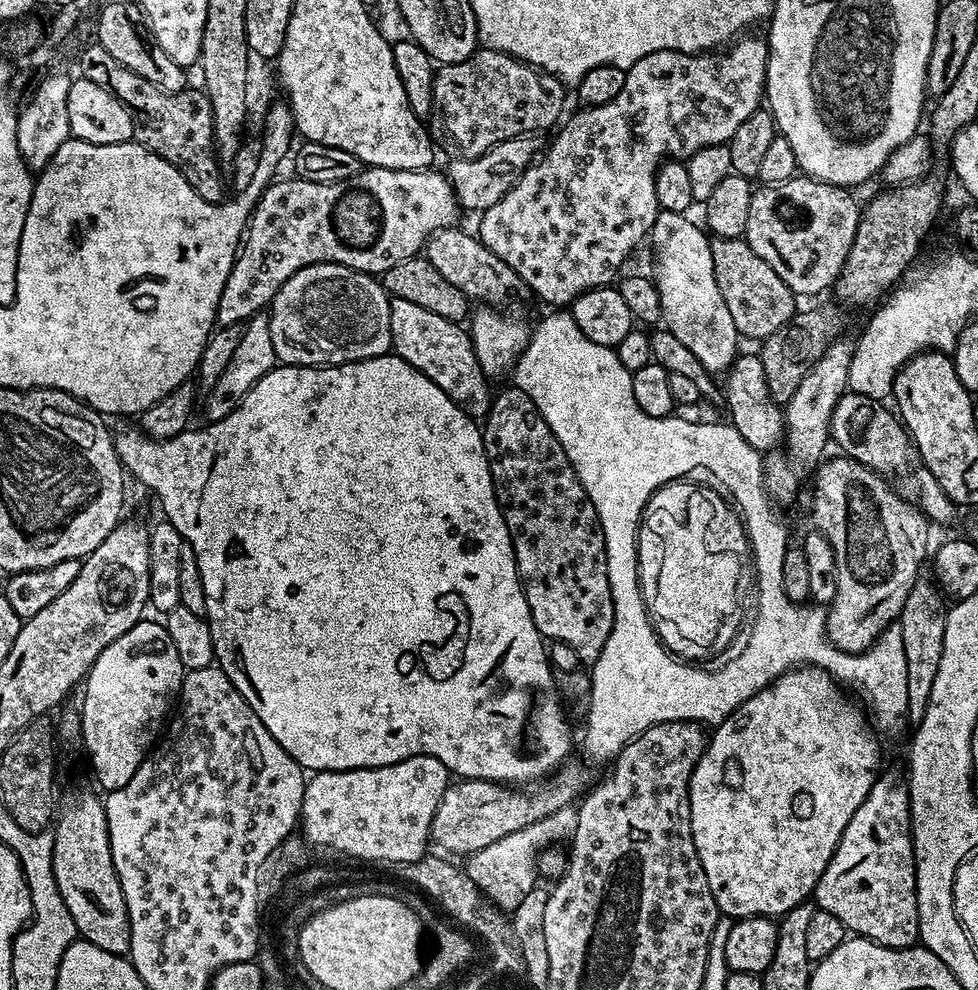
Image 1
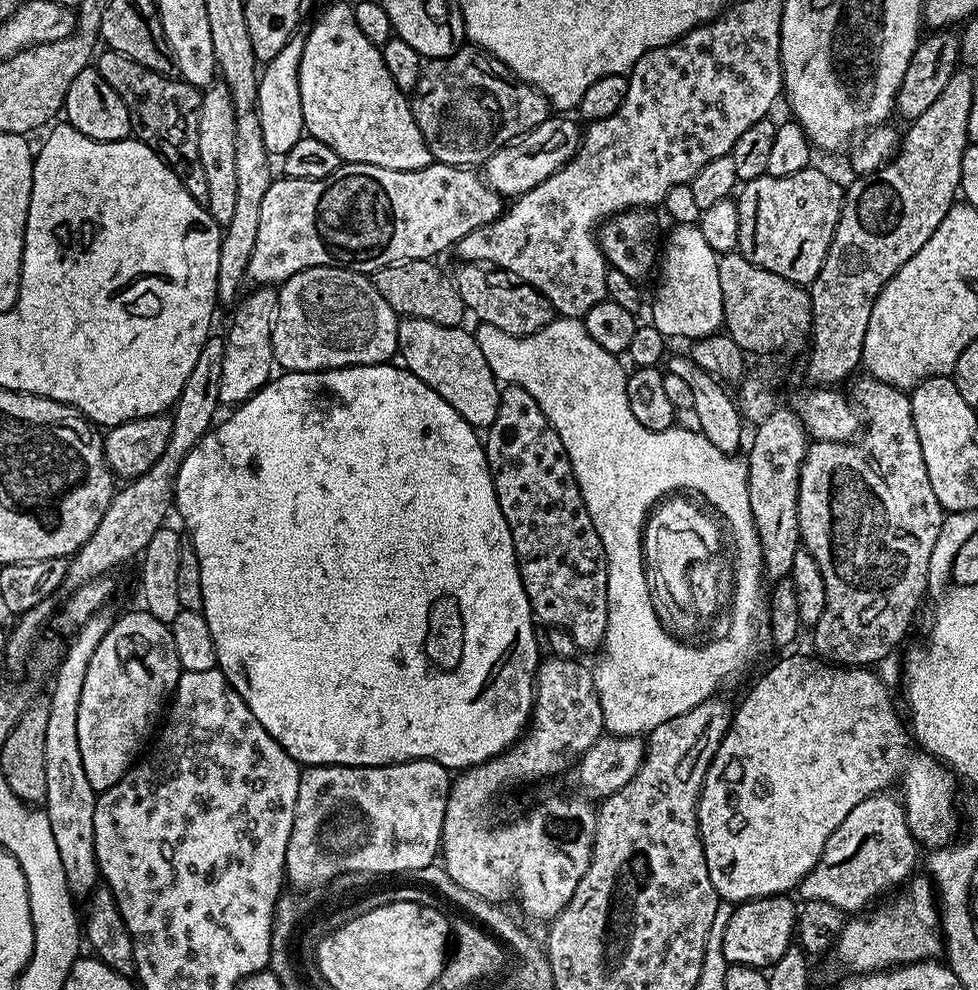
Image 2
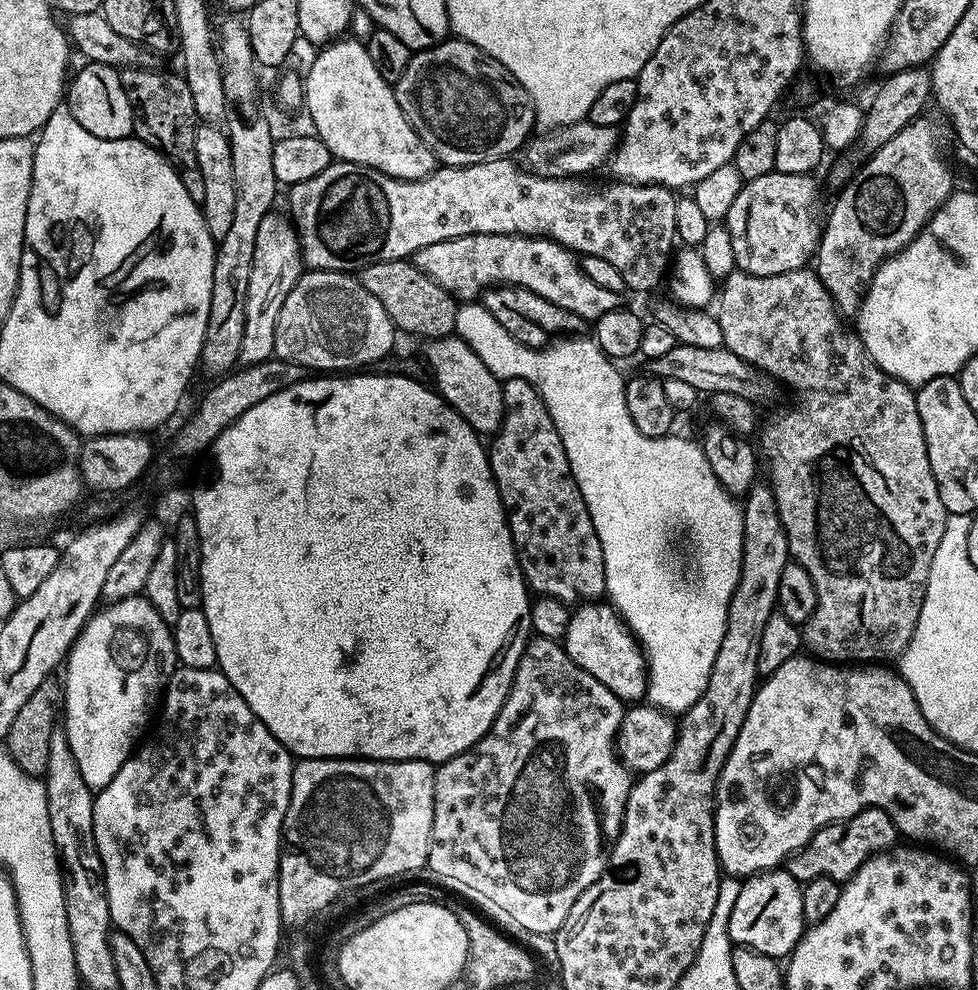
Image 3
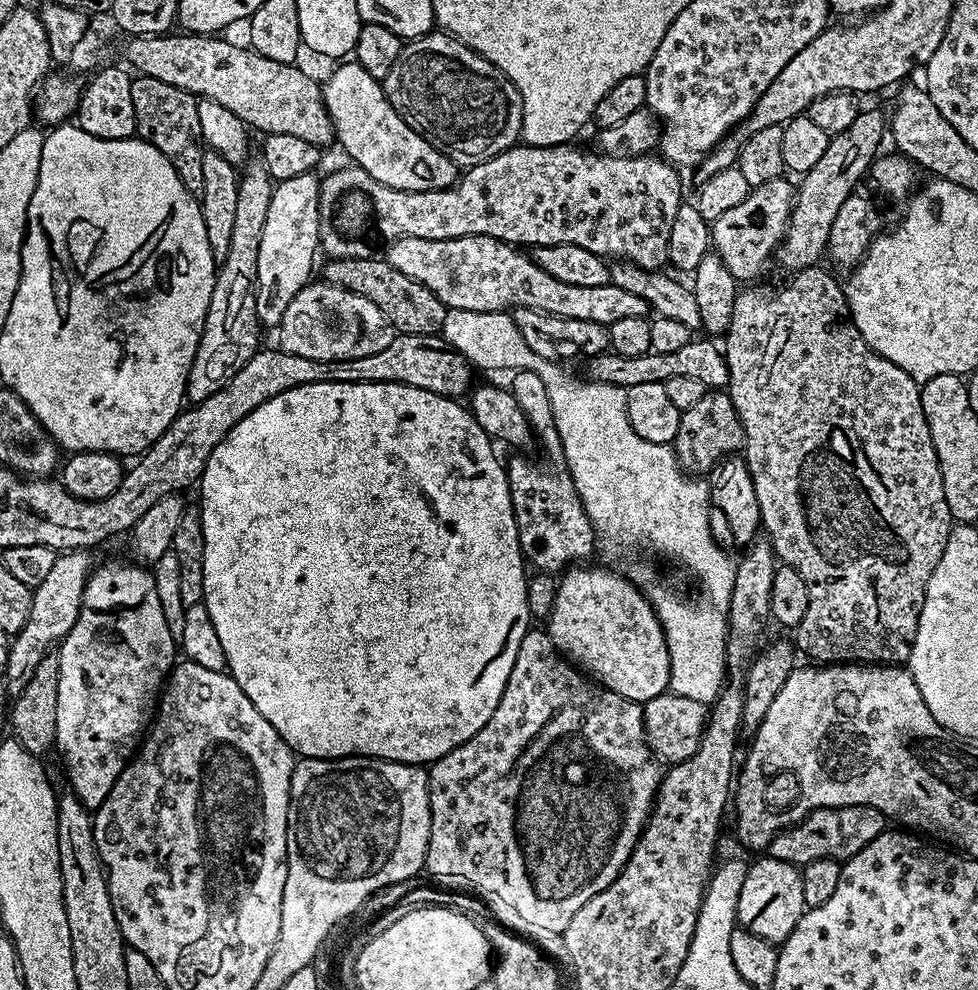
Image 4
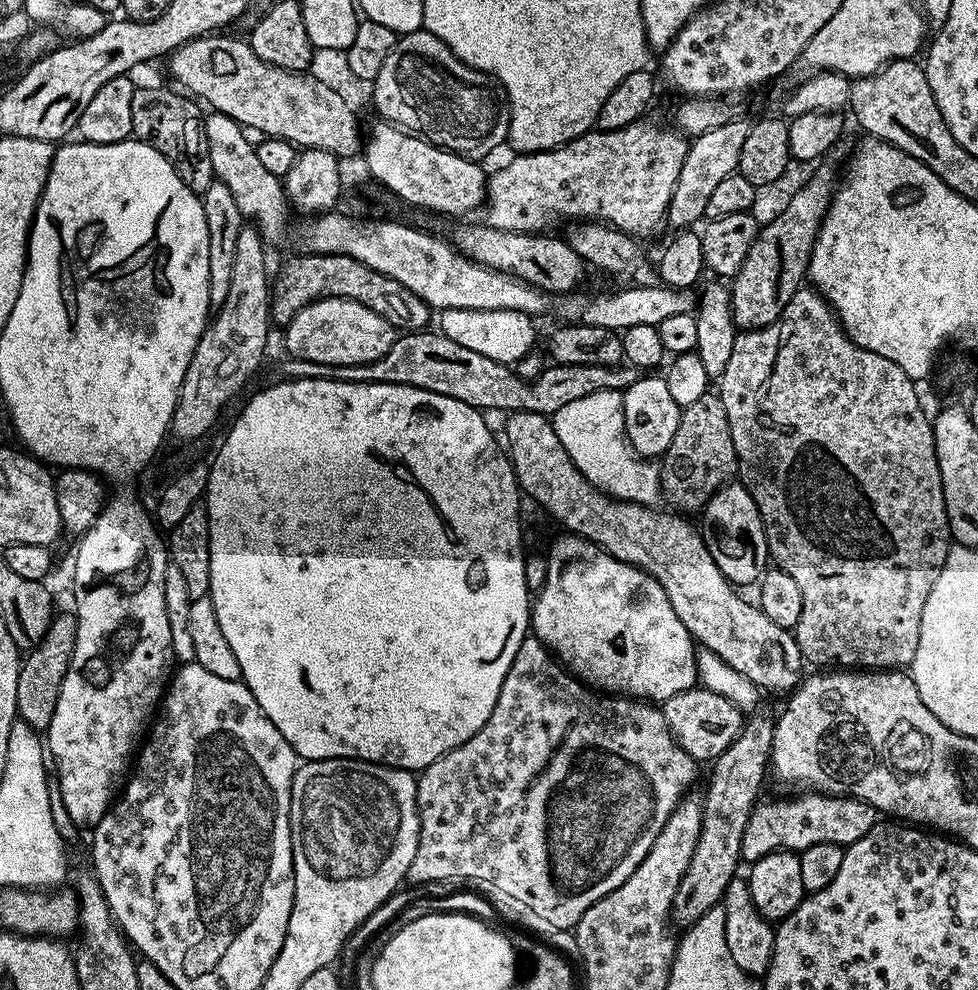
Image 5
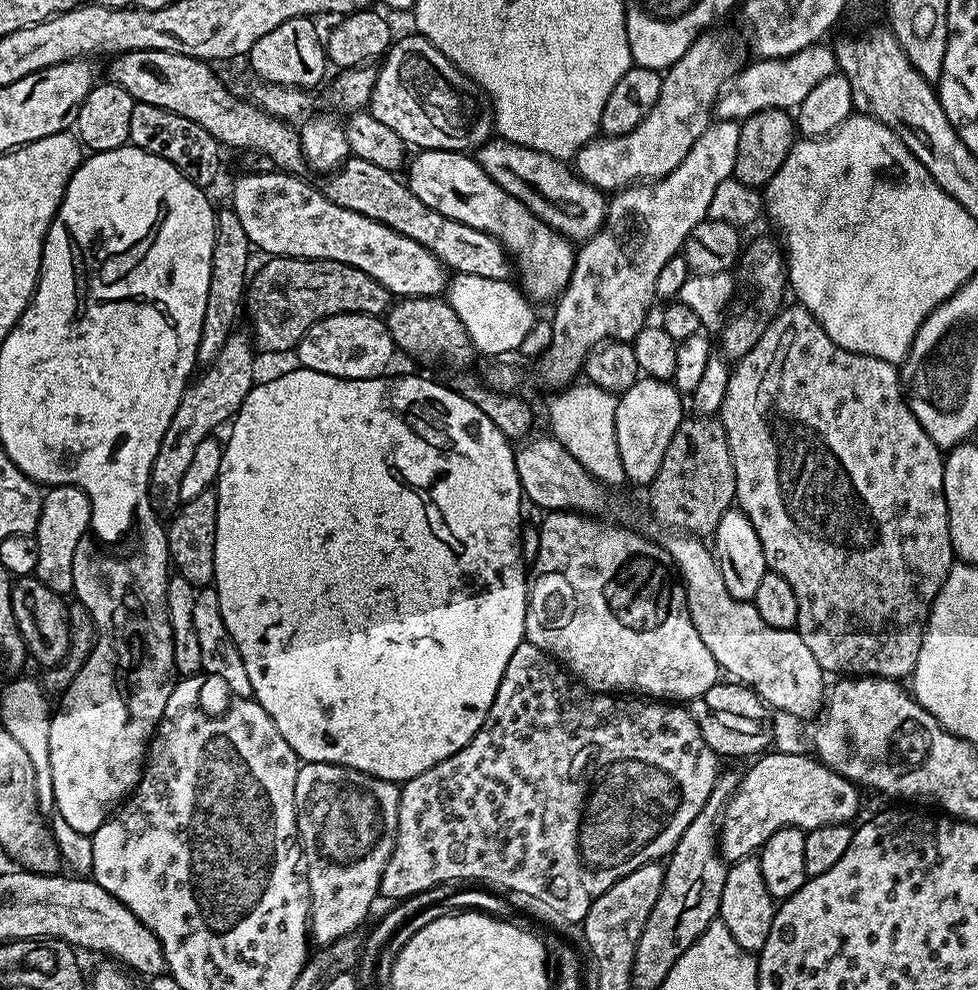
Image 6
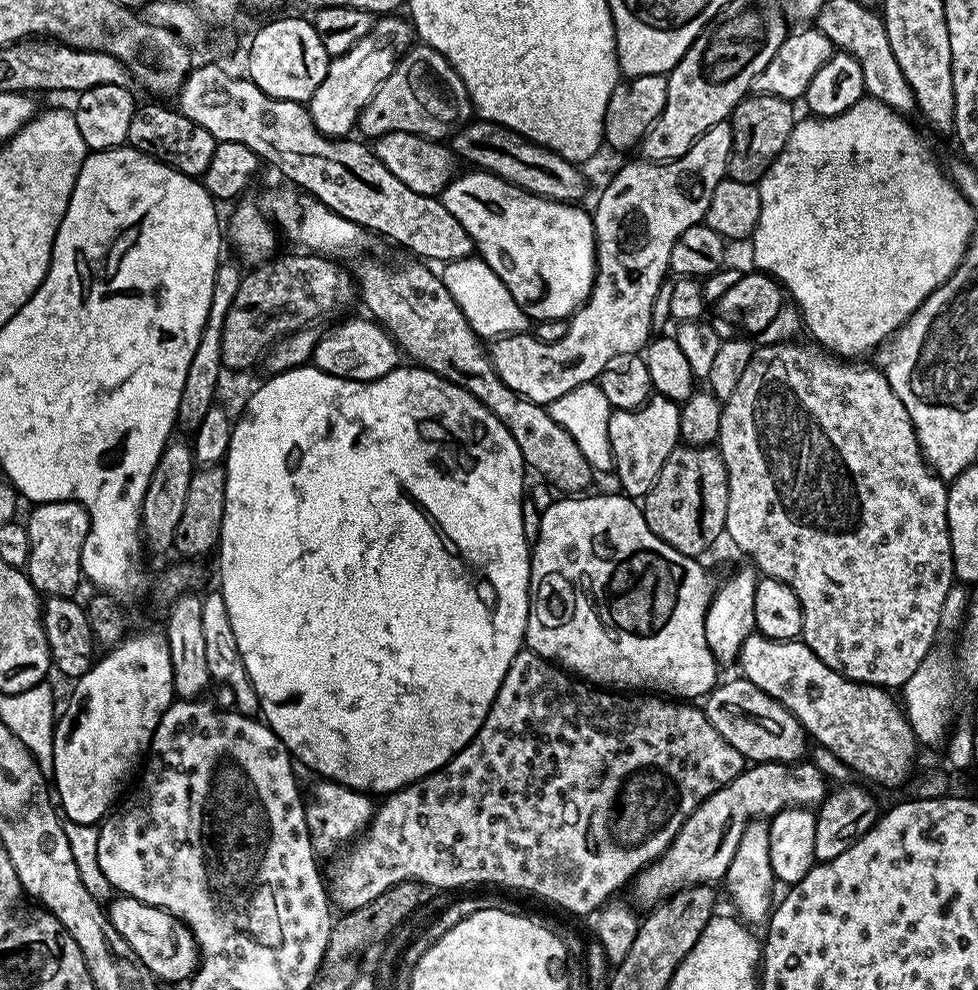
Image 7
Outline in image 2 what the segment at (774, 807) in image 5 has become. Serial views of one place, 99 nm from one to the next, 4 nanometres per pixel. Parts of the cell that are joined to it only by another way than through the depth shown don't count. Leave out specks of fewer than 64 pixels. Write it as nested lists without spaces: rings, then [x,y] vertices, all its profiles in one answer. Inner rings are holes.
[[[877,794],[866,798],[862,802],[858,802],[858,806],[854,806],[854,810],[850,810],[850,814],[846,814],[846,818],[838,826],[838,830],[834,830],[834,834],[830,834],[830,838],[822,850],[822,858],[818,858],[814,870],[810,870],[810,874],[806,874],[806,878],[800,884],[798,896],[800,895],[801,901],[822,900],[830,902],[832,906],[838,906],[838,910],[842,910],[845,914],[860,914],[873,901],[885,895],[884,888],[899,889],[913,875],[912,867],[916,864],[918,845],[908,825],[903,803],[897,797],[895,800],[894,797],[888,795],[892,794]]]

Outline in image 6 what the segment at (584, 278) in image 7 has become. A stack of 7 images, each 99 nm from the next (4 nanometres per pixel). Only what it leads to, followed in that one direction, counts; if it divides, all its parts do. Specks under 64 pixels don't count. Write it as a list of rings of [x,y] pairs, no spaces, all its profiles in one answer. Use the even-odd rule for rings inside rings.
[[[420,150],[411,157],[407,172],[408,189],[426,206],[446,218],[466,222],[466,226],[490,234],[506,249],[518,276],[520,272],[518,284],[529,301],[552,302],[563,292],[576,265],[577,249],[573,241],[538,219],[518,198],[506,194],[468,152]]]

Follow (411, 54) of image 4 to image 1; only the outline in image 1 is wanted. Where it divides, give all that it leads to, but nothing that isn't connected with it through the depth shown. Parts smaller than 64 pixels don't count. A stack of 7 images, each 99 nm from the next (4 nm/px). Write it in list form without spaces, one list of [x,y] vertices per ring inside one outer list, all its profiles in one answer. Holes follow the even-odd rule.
[[[481,47],[462,62],[436,68],[430,135],[438,145],[439,151],[441,148],[442,151],[449,152],[449,157],[457,160],[474,159],[490,151],[496,144],[506,142],[507,139],[525,134],[540,134],[543,128],[550,127],[552,123],[555,125],[565,115],[564,91],[564,81],[556,76],[541,72],[539,68],[533,68],[522,60],[507,56],[505,52],[495,52],[493,48]]]

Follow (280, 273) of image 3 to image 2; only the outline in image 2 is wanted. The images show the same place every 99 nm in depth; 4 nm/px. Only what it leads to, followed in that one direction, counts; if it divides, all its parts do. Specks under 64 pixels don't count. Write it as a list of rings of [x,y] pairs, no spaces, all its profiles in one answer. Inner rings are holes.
[[[260,286],[252,291],[256,292],[250,293],[248,297],[245,295],[235,305],[236,313],[232,316],[232,325],[229,326],[224,336],[222,386],[220,387],[220,403],[224,406],[243,404],[274,376],[274,371],[272,372],[272,368],[274,369],[272,327],[276,321],[280,293],[272,286]]]

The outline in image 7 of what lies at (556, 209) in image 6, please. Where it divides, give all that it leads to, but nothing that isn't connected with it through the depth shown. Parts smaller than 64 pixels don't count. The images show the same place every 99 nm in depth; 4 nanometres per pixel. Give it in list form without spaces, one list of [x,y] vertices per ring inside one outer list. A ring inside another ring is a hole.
[[[472,118],[460,125],[450,137],[450,147],[461,161],[469,160],[469,165],[475,166],[479,171],[489,172],[502,178],[507,184],[513,184],[527,192],[534,192],[548,200],[562,200],[565,202],[580,202],[584,196],[584,176],[575,168],[571,159],[562,158],[548,148],[538,146],[533,140],[528,140],[522,134],[510,130],[501,124],[495,124],[483,118]]]

